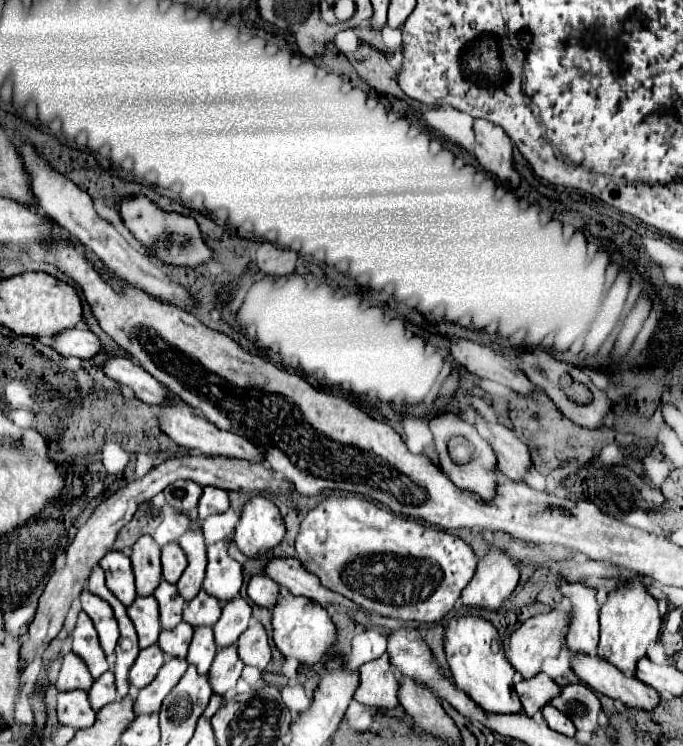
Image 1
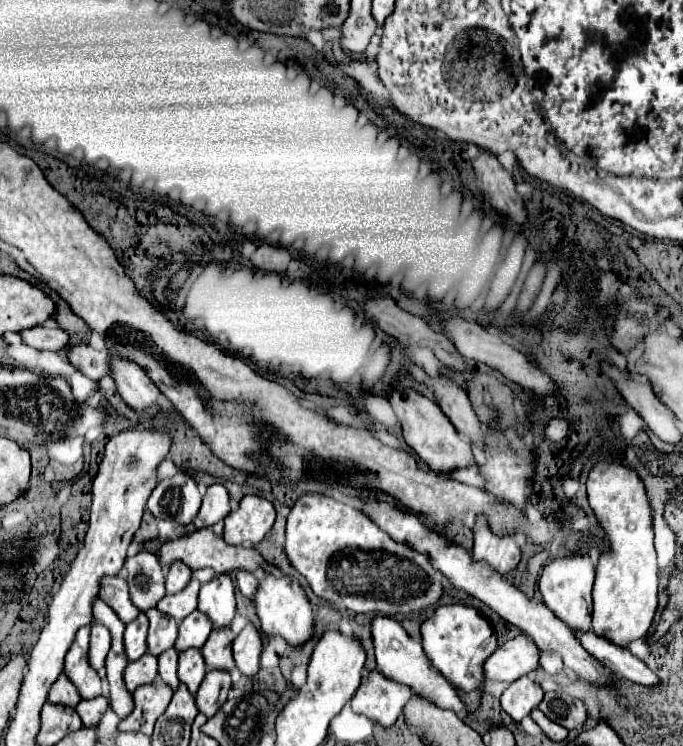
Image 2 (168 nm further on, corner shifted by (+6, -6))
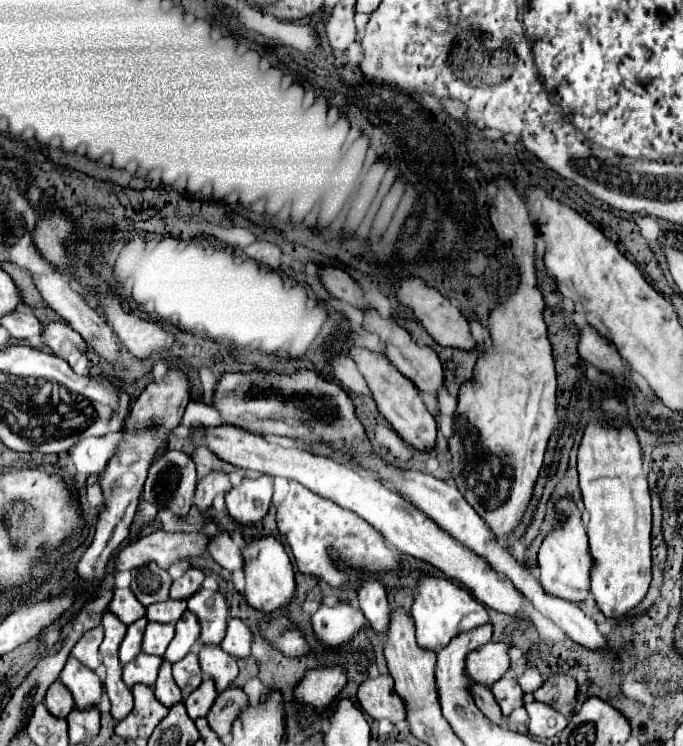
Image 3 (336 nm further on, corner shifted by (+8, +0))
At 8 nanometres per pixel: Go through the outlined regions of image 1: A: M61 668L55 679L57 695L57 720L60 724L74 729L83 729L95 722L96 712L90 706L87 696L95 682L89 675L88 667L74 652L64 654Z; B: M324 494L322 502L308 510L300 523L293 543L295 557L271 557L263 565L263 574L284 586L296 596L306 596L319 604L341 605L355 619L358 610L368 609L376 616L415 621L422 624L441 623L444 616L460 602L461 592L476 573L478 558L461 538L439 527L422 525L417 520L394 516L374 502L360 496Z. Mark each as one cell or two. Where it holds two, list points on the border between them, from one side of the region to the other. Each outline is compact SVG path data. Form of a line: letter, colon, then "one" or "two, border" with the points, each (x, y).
A: two, border (59, 692), (76, 689), (83, 690), (86, 693)
B: two, border (294, 557), (305, 571), (316, 577), (316, 580), (322, 586), (346, 597), (358, 609)

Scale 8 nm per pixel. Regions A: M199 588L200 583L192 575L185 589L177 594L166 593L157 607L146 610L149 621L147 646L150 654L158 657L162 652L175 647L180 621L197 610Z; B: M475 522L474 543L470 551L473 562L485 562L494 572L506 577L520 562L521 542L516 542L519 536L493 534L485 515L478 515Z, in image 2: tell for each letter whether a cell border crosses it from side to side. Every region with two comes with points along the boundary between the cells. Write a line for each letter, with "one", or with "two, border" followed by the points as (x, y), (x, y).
A: two, border (157, 607), (159, 611), (170, 615), (178, 623)
B: one

